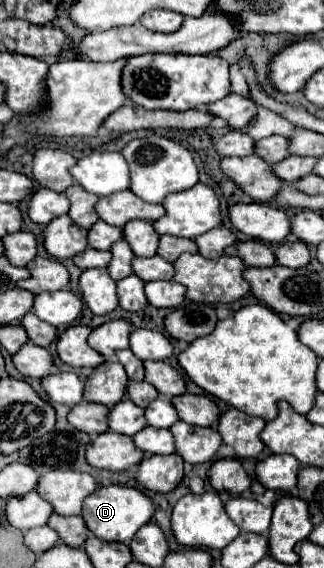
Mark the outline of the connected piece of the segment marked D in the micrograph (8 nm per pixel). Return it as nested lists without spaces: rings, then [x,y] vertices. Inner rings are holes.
[[[99,486],[83,504],[83,520],[87,528],[101,540],[115,540],[131,544],[131,538],[155,514],[155,504],[149,496],[133,486]]]

